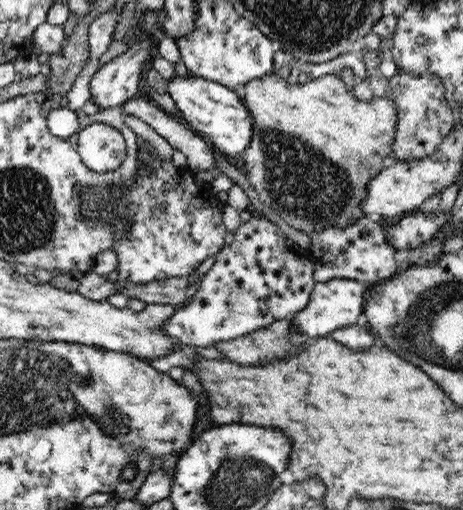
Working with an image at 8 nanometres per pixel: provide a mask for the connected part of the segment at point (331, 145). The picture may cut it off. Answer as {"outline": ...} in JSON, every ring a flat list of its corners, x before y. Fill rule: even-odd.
{"outline":[[275,72,270,73,270,75,263,76,261,79,255,79,251,80,250,82,247,82,245,85,239,87,237,94,241,94,242,101,244,101,244,104,247,106,247,109,249,110,249,113,251,114,251,117,253,118,254,128,253,133,251,134,251,141,249,142,249,145,245,149,245,163,247,163,247,179,249,179,249,183,255,187,255,191,259,193,259,197,261,197,261,201,263,203,267,203,267,205,271,205,273,207,273,211,285,221,289,226,292,228,295,228,299,232,303,232,303,234,312,235,315,236,316,234,322,234,326,231,326,229,329,229,329,227,335,230,341,230,343,232,347,228,350,228,351,225,357,224,359,220,362,220,363,218,367,217,365,214,365,210,363,210,363,204,367,201,367,198,370,196,370,191,368,191,368,188,370,187,370,184,374,181,374,178,377,178,381,174,381,159,391,159,393,161,396,161,391,157,391,153,393,153,392,145,394,143,394,133,397,132,397,125,398,125,398,106,397,101,394,101,391,97,382,97,382,96,376,96,373,98,369,98,367,101,359,101,358,99,355,99,349,92,347,92,347,89,345,88,345,84,335,74,327,74,318,78,309,79,307,82,303,84,289,84,286,79,281,78,278,74,275,74]]}

